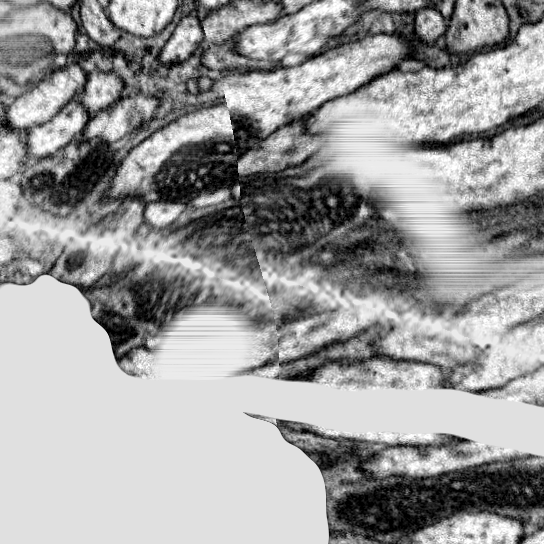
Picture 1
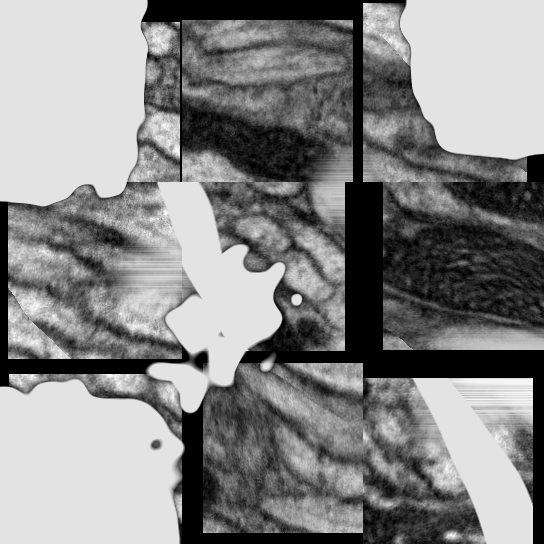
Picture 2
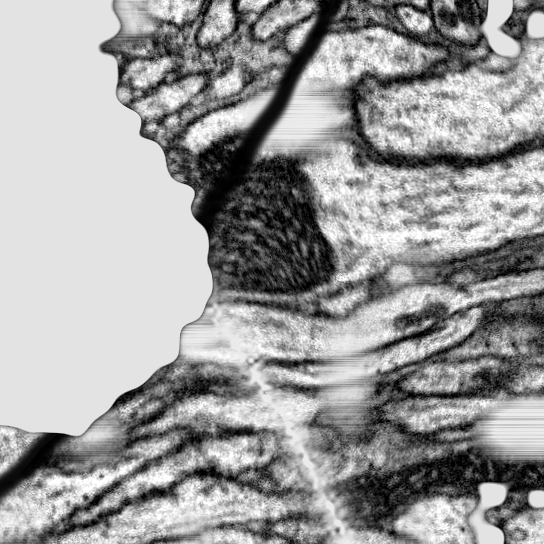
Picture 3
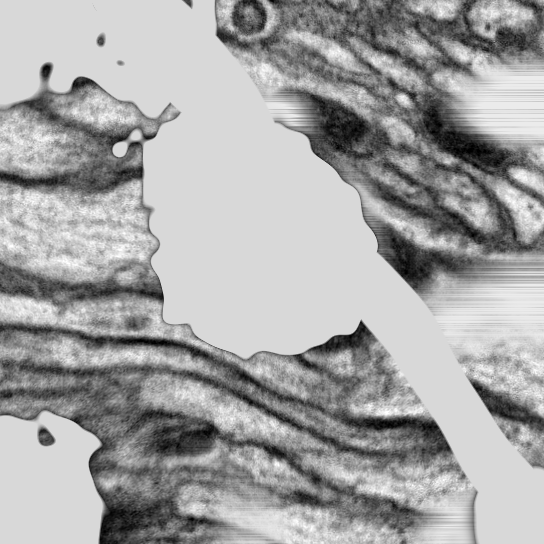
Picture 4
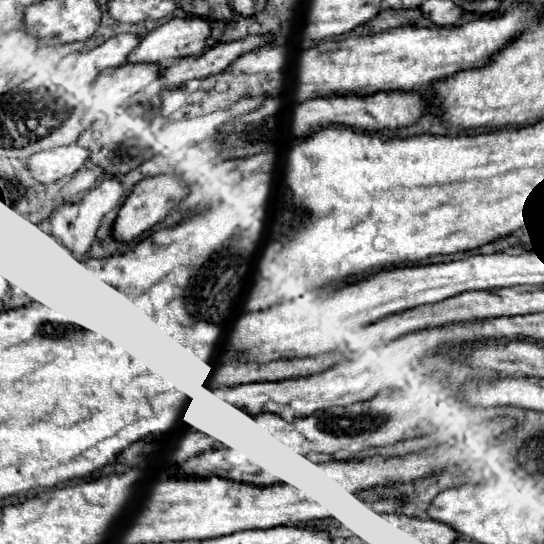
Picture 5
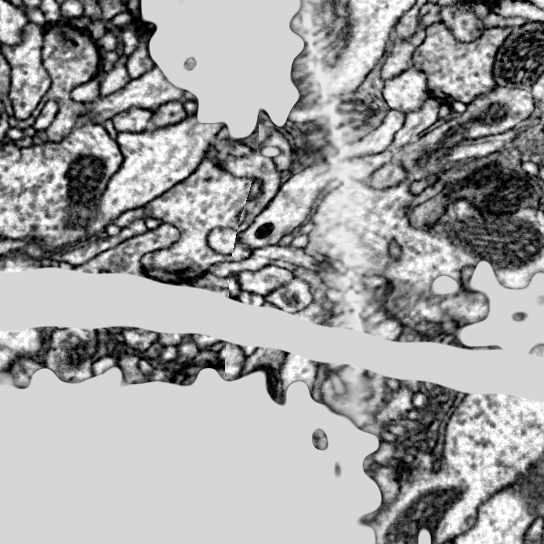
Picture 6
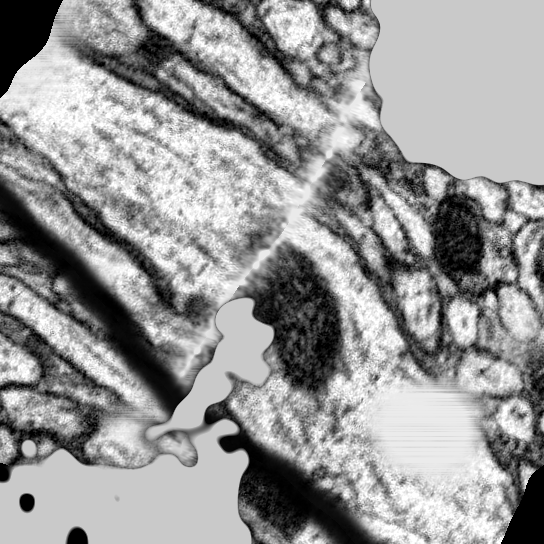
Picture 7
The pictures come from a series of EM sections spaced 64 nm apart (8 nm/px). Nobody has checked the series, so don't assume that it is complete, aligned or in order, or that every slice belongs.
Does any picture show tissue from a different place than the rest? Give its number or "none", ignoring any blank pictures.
6

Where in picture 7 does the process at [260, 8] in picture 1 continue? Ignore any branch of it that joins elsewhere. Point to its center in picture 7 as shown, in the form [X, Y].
[362, 31]

